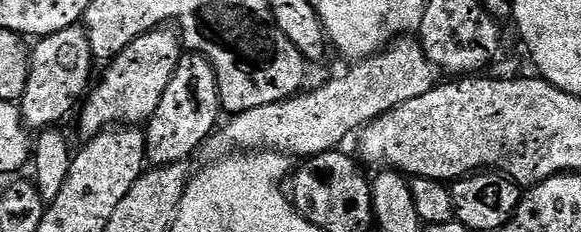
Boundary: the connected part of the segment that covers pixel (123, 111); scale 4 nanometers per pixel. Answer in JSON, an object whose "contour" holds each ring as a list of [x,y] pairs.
{"contour":[[[170,28],[149,30],[144,36],[132,40],[128,48],[110,59],[103,69],[107,70],[102,74],[102,83],[96,88],[94,86],[81,103],[78,130],[83,139],[92,139],[101,130],[109,130],[119,124],[149,123],[156,108],[160,108],[160,100],[164,100],[164,88],[168,88],[168,80],[172,80],[183,53],[179,35]]]}

